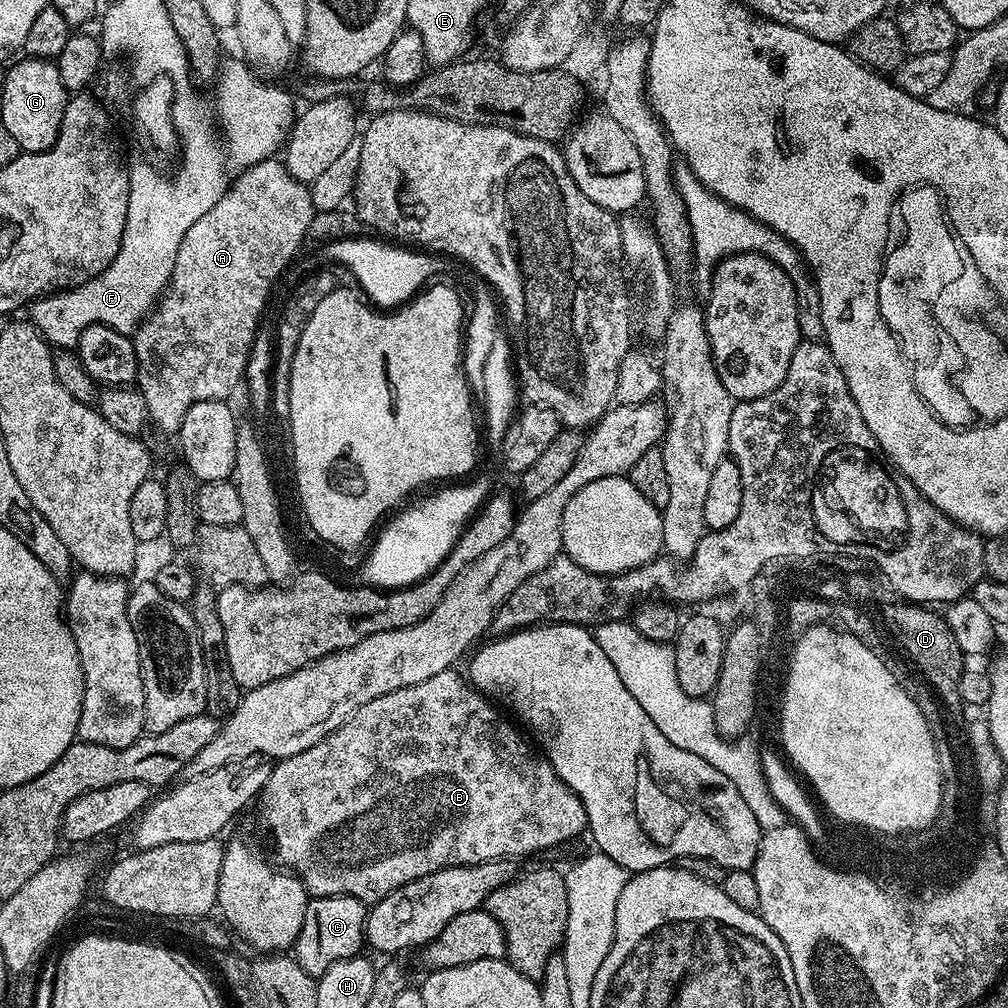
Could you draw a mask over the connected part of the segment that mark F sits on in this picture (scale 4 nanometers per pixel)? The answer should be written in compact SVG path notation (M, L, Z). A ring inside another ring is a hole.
M239 63L232 64L229 68L227 65L218 76L220 89L216 92L216 120L220 123L221 134L224 135L225 149L216 137L212 116L204 109L203 102L192 92L177 91L172 97L172 121L178 137L180 169L173 174L172 180L167 180L162 173L155 172L148 164L133 167L128 173L130 202L126 206L126 230L122 234L122 242L114 262L110 262L106 271L85 284L78 284L62 292L45 294L39 300L27 305L27 319L40 331L40 335L53 349L75 349L82 330L86 330L86 326L91 324L105 324L125 334L135 333L137 326L155 308L157 300L164 295L168 279L172 277L178 246L186 230L190 230L190 226L194 226L194 222L198 222L198 218L202 218L202 214L206 214L206 210L210 210L210 206L214 206L214 202L218 202L218 198L222 198L224 191L228 189L230 183L230 176L227 176L228 160L236 170L243 170L249 168L251 164L275 157L278 149L287 141L298 115L297 101L293 93L289 89L288 93L284 88L275 88L272 85L275 83L257 78L247 63Z

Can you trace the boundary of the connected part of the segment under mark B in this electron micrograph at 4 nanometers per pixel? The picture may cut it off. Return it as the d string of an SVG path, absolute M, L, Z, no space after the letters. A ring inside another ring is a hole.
M449 670L434 674L434 678L426 678L426 682L382 694L382 698L374 698L374 702L366 702L366 706L354 710L351 718L338 726L338 730L326 734L322 742L314 742L314 746L302 750L302 754L286 756L273 763L270 778L258 797L260 820L264 823L265 830L276 839L275 859L299 876L309 897L349 896L371 906L386 898L386 894L398 890L398 886L414 882L414 878L426 878L426 874L434 874L443 868L521 858L520 856L528 856L531 852L556 848L587 829L586 810L578 794L574 794L574 790L570 790L570 786L566 786L566 782L558 778L548 759L524 741L525 733L511 719L503 720L500 717L501 709L484 693L477 692L461 673L460 676L456 670Z

